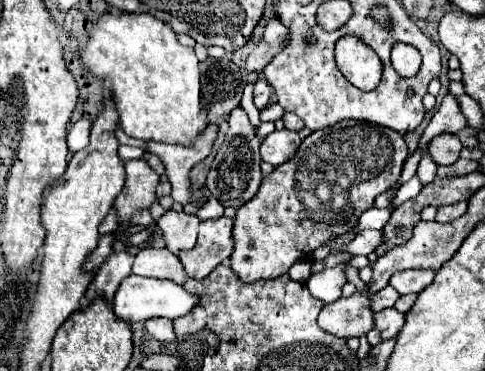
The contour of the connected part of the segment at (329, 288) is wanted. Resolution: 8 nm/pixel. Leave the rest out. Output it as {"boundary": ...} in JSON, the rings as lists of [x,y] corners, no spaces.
{"boundary":[[[339,264],[335,268],[325,268],[323,272],[311,274],[309,280],[305,282],[311,296],[315,296],[317,300],[321,300],[325,304],[341,298],[341,286],[347,282],[343,268],[345,268],[345,264]]]}

